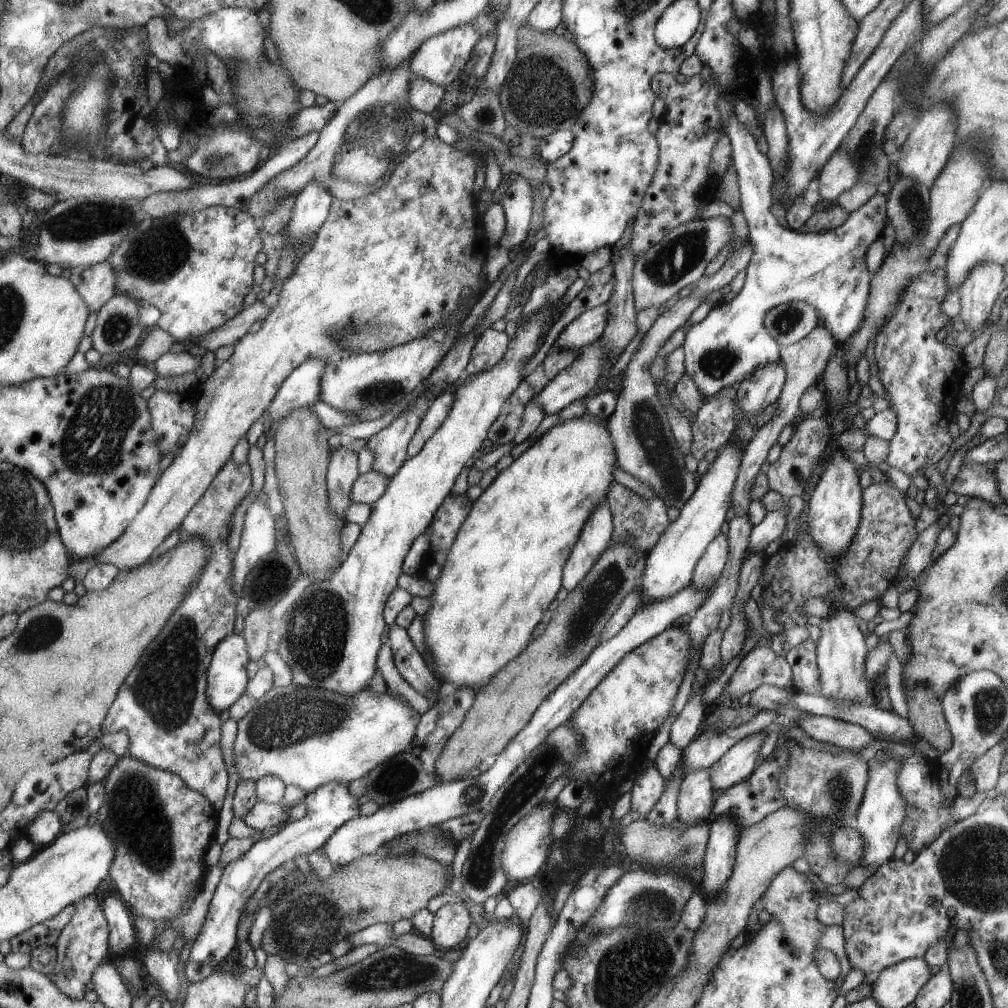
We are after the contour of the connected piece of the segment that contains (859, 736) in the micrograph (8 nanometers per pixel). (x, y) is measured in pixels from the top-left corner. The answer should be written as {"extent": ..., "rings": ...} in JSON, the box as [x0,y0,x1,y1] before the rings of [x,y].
{"extent":[798,716,881,751],"rings":[[[807,716],[807,718],[799,720],[798,727],[817,741],[851,751],[860,750],[873,741],[881,740],[881,738],[871,736],[863,726],[842,722],[830,717]]]}

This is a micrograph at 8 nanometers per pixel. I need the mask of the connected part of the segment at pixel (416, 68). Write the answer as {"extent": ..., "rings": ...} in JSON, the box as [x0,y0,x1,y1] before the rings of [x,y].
{"extent":[409,22,479,86],"rings":[[[467,22],[455,28],[449,28],[437,36],[427,38],[411,55],[409,60],[409,72],[416,78],[425,78],[437,86],[448,86],[461,72],[461,68],[467,64],[471,56],[471,50],[475,42],[479,40],[479,34],[475,32],[474,22]]]}

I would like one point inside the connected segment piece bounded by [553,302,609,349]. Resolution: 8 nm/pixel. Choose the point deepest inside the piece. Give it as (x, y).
(588, 326)

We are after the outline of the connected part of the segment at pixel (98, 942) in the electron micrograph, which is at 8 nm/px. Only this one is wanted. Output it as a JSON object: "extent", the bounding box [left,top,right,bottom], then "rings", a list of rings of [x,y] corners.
{"extent":[53,896,110,1000],"rings":[[[92,896],[75,902],[75,914],[71,916],[71,921],[63,930],[56,945],[58,957],[53,973],[55,984],[65,996],[73,1000],[85,998],[88,992],[86,986],[92,982],[97,966],[110,960],[110,932],[104,905],[97,904],[97,900]]]}

